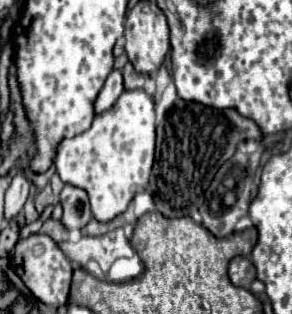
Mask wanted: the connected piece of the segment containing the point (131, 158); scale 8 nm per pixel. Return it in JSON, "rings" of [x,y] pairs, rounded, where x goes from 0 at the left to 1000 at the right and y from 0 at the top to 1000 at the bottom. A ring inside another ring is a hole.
{"rings":[[[490,283],[421,290],[421,303],[394,322],[394,334],[360,354],[353,366],[332,366],[318,398],[243,443],[209,443],[195,468],[195,551],[223,583],[243,583],[257,596],[277,596],[305,615],[312,672],[332,704],[373,704],[421,678],[435,653],[449,646],[455,621],[490,608],[497,583],[510,576],[510,551],[524,532],[524,487],[531,487],[531,360],[524,360],[524,315],[497,303]]]}

